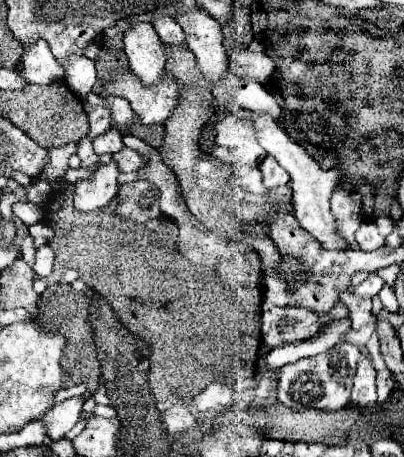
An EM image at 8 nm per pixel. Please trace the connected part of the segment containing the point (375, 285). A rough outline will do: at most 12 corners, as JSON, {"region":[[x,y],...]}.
{"region":[[377,272],[355,288],[357,296],[375,296],[383,288],[383,278]]}

